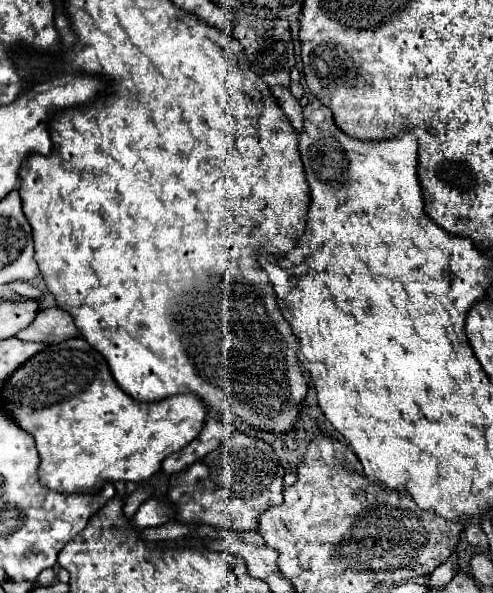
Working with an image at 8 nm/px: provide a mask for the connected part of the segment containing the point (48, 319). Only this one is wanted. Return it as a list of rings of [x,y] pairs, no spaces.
[[[60,306],[40,310],[34,322],[28,328],[20,330],[20,334],[16,334],[16,338],[20,338],[22,342],[40,342],[40,344],[56,344],[76,336],[80,334],[72,322],[72,316]]]

